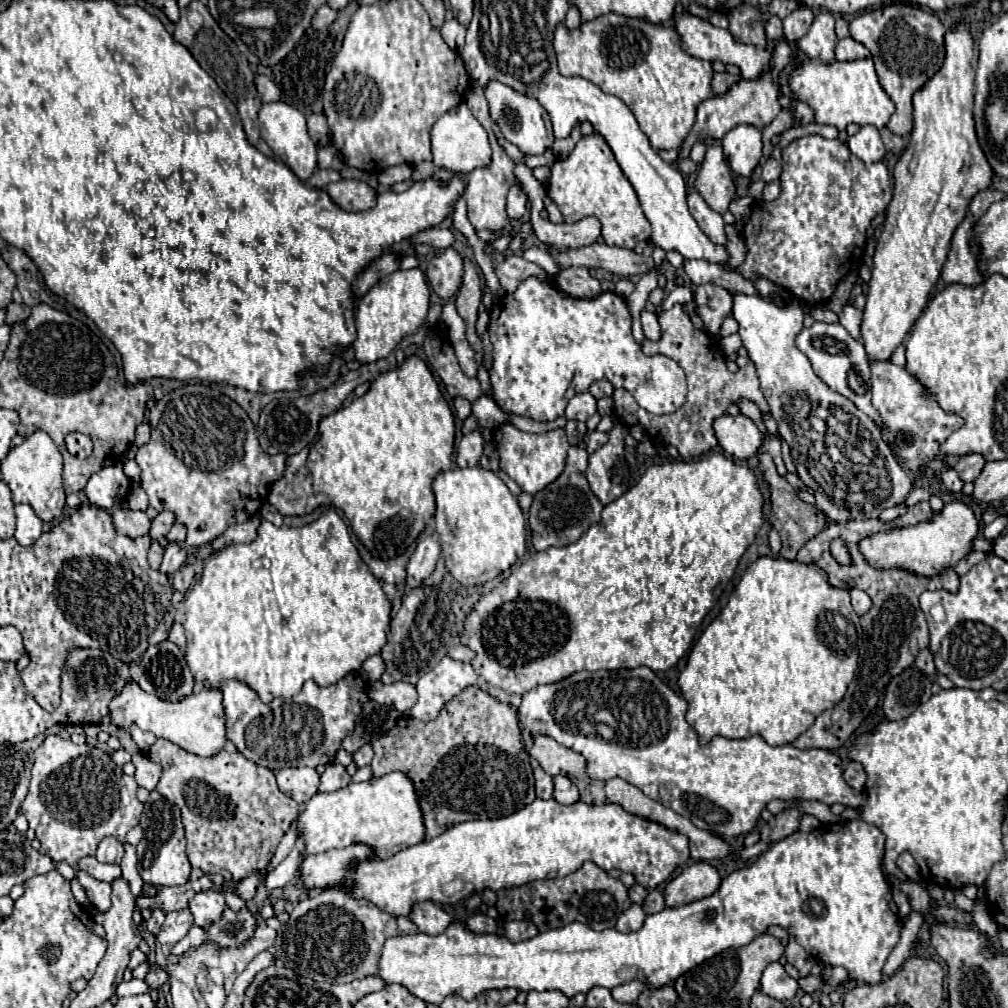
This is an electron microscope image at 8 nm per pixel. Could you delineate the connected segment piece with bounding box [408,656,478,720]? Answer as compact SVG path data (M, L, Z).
M444 656L438 666L418 680L418 702L408 714L418 720L432 720L442 710L444 702L476 682L478 674L470 664Z

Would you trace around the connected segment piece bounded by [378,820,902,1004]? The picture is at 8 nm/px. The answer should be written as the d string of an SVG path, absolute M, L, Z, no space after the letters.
M862 820L824 824L812 832L794 832L792 836L774 842L762 856L758 856L750 866L740 868L722 880L722 886L708 898L664 908L658 914L650 914L638 932L622 934L618 930L594 932L592 928L572 922L564 928L548 930L536 938L524 942L510 942L496 934L472 934L462 922L454 922L446 932L438 936L412 934L388 938L382 948L382 958L378 964L378 974L388 984L402 984L410 994L424 1002L440 1004L448 994L460 994L466 1000L476 998L484 990L494 988L518 988L528 990L560 990L568 998L580 992L588 992L594 986L614 988L632 980L640 980L650 988L662 988L676 982L682 974L712 958L714 954L748 944L756 934L766 932L770 924L786 928L796 940L806 948L810 956L820 960L824 966L844 966L850 980L876 984L882 978L882 966L894 946L900 940L900 920L890 910L888 902L888 882L880 870L880 858L884 854L884 834Z

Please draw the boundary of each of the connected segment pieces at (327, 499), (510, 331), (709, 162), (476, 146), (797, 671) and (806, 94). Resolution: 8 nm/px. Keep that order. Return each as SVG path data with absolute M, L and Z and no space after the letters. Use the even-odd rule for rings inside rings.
M418 356L406 358L400 366L382 372L370 390L354 398L338 412L320 420L320 434L310 452L302 458L302 470L290 470L290 458L286 472L270 488L268 500L280 510L280 514L302 516L316 506L334 506L346 514L354 534L362 544L378 558L392 558L398 552L406 552L414 546L418 534L424 530L426 520L434 514L432 482L440 470L448 470L452 464L455 440L455 417L444 400L432 372Z
M538 278L524 280L516 288L516 292L498 298L490 312L488 334L494 346L494 362L488 374L490 374L494 402L508 414L526 416L538 422L542 422L542 418L554 420L558 416L564 416L566 402L577 393L584 392L582 389L587 388L589 381L592 383L594 380L604 379L608 380L614 388L628 390L634 396L634 400L650 414L676 412L686 400L684 370L672 358L646 356L640 350L638 342L632 338L630 324L632 318L626 300L616 296L614 292L604 292L594 300L576 300L572 296L558 292L552 280L548 282L540 282ZM576 370L592 370L592 376L587 379L574 376Z
M708 142L706 148L706 158L696 178L696 190L714 212L724 214L736 196L732 170L724 160L720 142Z
M460 102L458 106L450 108L444 116L440 116L432 130L430 130L430 138L432 138L432 156L434 156L434 164L438 168L446 168L450 172L462 172L468 174L472 172L476 166L486 166L490 162L490 144L488 144L488 136L486 130L480 126L480 122L472 116L472 112L468 110L468 106L464 102Z
M760 556L756 562L752 562L740 584L734 588L726 608L720 612L720 616L702 632L698 642L694 644L688 664L678 678L680 694L688 702L688 712L686 712L686 722L698 732L702 742L708 742L708 738L720 734L724 738L748 738L752 734L762 736L770 746L784 746L794 742L802 732L806 732L816 716L820 716L824 710L832 710L846 694L848 684L852 682L856 668L858 668L858 650L856 650L856 626L860 624L860 618L850 606L850 594L848 590L834 588L826 582L826 574L816 566L816 564L802 564L798 560L786 560L786 558L770 558L770 556Z
M804 58L788 74L788 86L798 102L806 102L814 110L818 124L836 126L838 130L844 130L850 122L860 126L872 124L880 130L888 124L894 112L892 100L884 94L878 82L872 58L852 62L822 62L818 58Z

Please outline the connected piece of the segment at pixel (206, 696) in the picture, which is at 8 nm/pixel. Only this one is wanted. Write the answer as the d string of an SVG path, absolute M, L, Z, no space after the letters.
M130 680L112 698L108 708L110 708L110 718L118 728L128 728L130 724L136 724L140 730L154 732L158 738L170 740L172 744L176 744L196 756L218 754L226 742L222 694L208 684L202 686L200 692L192 692L190 696L184 696L178 702L170 702L170 700L162 700L156 694L144 692L138 682Z

